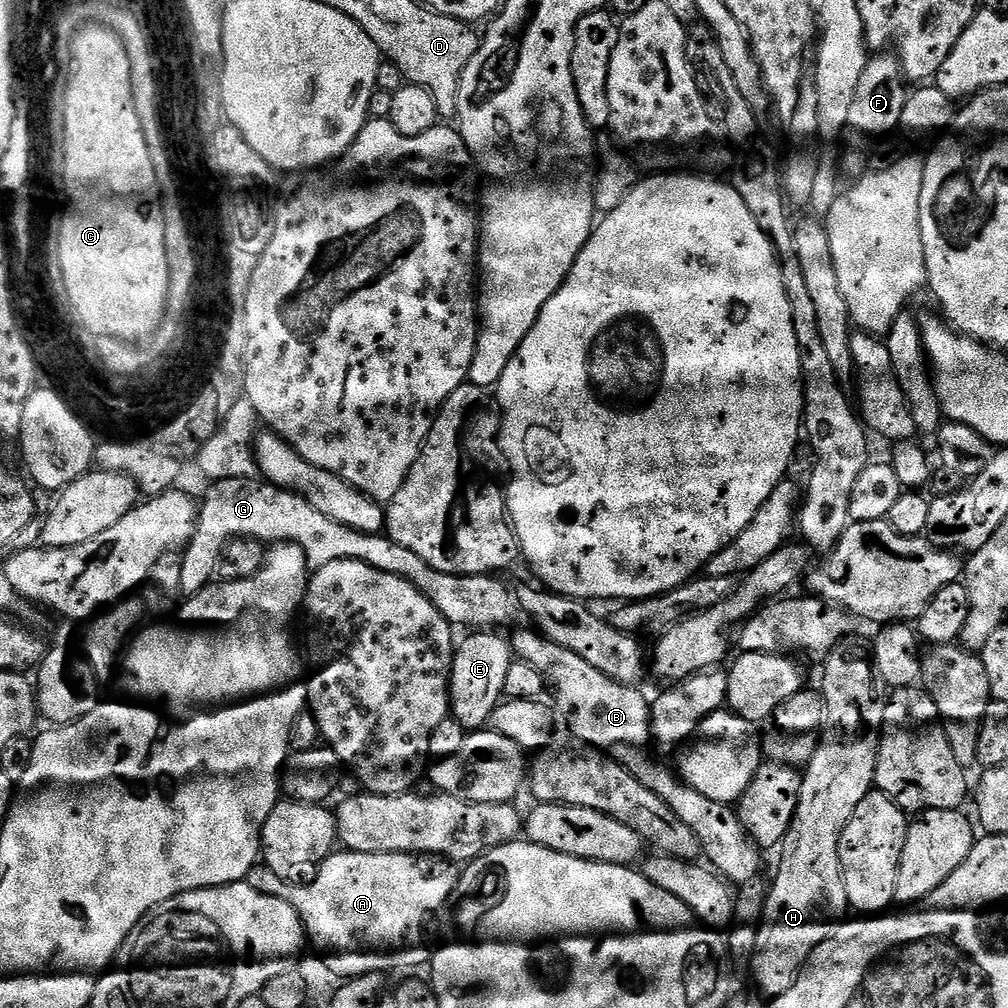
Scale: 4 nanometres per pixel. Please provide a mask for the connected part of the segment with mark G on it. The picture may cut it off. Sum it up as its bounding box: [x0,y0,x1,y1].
[180,477,522,630]

